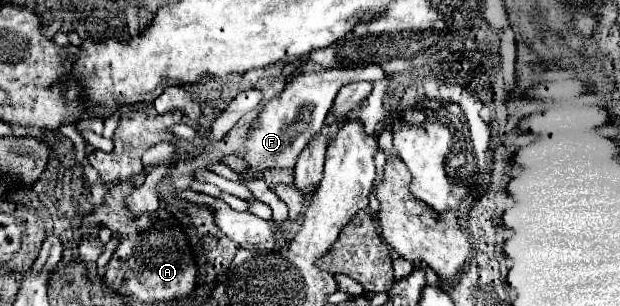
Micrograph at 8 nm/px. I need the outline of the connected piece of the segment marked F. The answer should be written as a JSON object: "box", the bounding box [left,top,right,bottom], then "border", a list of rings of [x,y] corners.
{"box":[239,65,387,183],"border":[[[367,65],[357,67],[357,71],[343,71],[343,69],[319,69],[319,71],[305,71],[299,75],[293,75],[285,89],[275,95],[259,113],[259,117],[253,121],[249,135],[241,147],[241,157],[247,163],[247,171],[239,173],[239,181],[245,183],[249,179],[261,179],[263,171],[267,169],[293,169],[299,153],[309,143],[309,139],[321,129],[329,109],[333,107],[333,99],[339,91],[339,87],[351,83],[351,81],[383,81],[387,75],[381,71],[379,65]]]}

